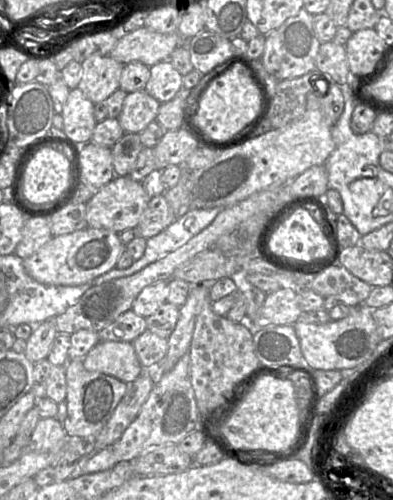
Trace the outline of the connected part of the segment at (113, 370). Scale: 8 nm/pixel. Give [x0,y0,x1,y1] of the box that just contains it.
[82,341,144,384]

